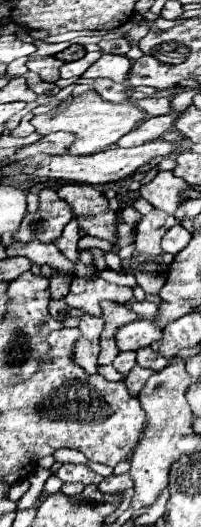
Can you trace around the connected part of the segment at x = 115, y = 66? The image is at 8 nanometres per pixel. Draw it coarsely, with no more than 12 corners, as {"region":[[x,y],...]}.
{"region":[[103,53],[83,75],[123,83],[131,61]]}

